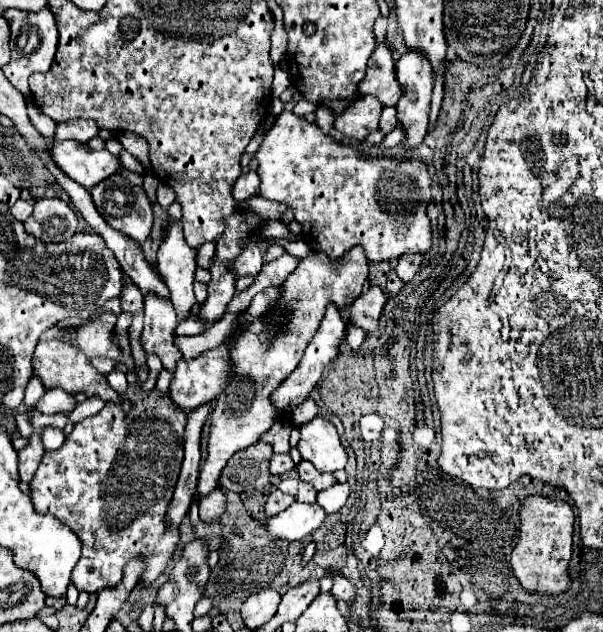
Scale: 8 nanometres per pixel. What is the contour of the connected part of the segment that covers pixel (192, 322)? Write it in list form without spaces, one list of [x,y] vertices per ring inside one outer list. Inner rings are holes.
[[[199,305],[193,307],[193,317],[189,317],[185,323],[179,323],[179,325],[177,325],[175,335],[197,335],[204,331],[204,325],[201,325],[201,323],[197,321],[197,311],[199,311]]]

